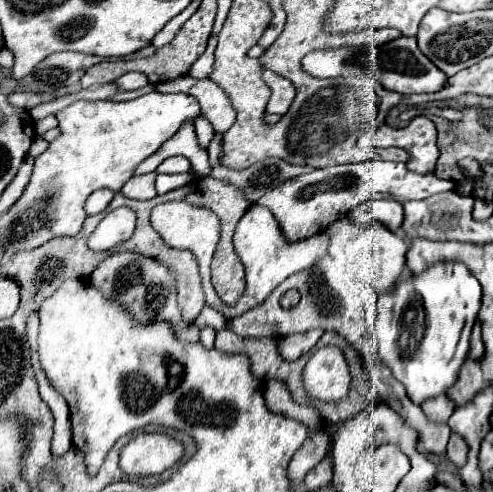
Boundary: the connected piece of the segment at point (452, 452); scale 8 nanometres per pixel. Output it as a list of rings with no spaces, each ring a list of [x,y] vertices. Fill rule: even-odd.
[[[451,433],[449,445],[447,445],[447,457],[457,465],[463,467],[467,463],[467,455],[465,455],[465,443],[461,441],[461,437],[457,433]]]

